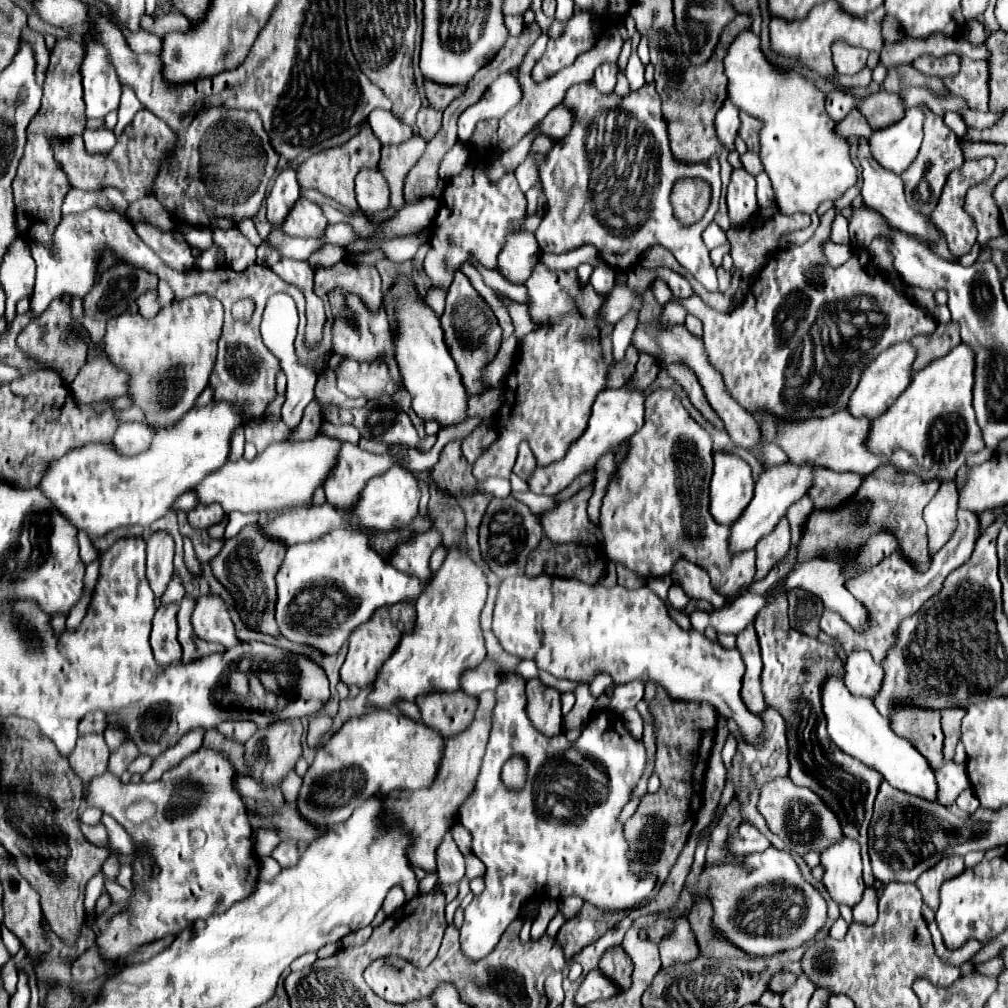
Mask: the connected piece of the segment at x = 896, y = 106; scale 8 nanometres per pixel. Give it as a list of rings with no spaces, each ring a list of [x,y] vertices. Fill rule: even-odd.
[[[881,90],[877,94],[869,94],[861,102],[859,110],[867,118],[871,128],[879,130],[879,128],[887,128],[899,122],[905,116],[905,102],[901,94],[891,94],[891,92]]]

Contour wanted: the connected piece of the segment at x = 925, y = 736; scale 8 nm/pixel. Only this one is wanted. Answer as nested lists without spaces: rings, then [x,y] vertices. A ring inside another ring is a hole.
[[[901,708],[893,712],[891,726],[897,734],[907,738],[921,754],[925,754],[935,770],[943,764],[943,730],[939,712]]]

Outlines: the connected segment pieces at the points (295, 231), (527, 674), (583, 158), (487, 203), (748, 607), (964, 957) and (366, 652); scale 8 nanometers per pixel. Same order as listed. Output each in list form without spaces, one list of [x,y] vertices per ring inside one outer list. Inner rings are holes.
[[[299,198],[299,202],[293,206],[289,216],[285,218],[281,230],[285,234],[301,236],[301,238],[323,238],[327,226],[329,222],[323,210],[317,204],[305,198]]]
[[[521,660],[521,664],[515,668],[515,674],[521,674],[525,680],[537,678],[537,666],[533,660]]]
[[[587,80],[573,84],[563,104],[575,114],[573,128],[565,138],[555,140],[547,154],[537,156],[543,192],[549,196],[547,214],[535,232],[541,252],[563,254],[583,244],[593,244],[611,268],[627,270],[643,252],[659,244],[671,250],[677,262],[709,292],[717,290],[715,266],[701,238],[719,208],[721,178],[717,174],[717,156],[695,164],[679,162],[673,156],[667,124],[657,108],[661,106],[661,98],[655,90],[655,82],[621,98],[615,92],[601,94],[595,84]],[[649,158],[657,162],[651,164]],[[685,176],[703,178],[713,188],[709,210],[693,226],[681,226],[669,204],[673,182]]]
[[[471,162],[469,168],[451,178],[451,184],[443,192],[441,206],[431,228],[431,248],[423,262],[433,288],[449,290],[455,268],[467,262],[469,254],[475,254],[483,266],[495,268],[497,250],[501,250],[505,234],[517,230],[517,222],[525,216],[525,212],[527,200],[525,194],[519,190],[517,178],[513,174],[501,178],[497,184],[489,184],[485,164]]]
[[[745,592],[737,596],[731,604],[725,604],[723,608],[713,608],[709,612],[697,610],[695,630],[703,632],[707,626],[713,626],[717,634],[737,634],[749,622],[755,620],[761,606],[765,606],[765,596],[755,596],[751,592]]]
[[[936,921],[928,924],[931,932],[933,944],[936,954],[944,961],[953,966],[961,966],[971,958],[983,947],[983,944],[977,940],[969,940],[963,947],[955,950],[948,949],[942,938],[942,934],[938,929]]]
[[[399,602],[395,606],[383,606],[383,608],[375,610],[375,614],[365,624],[357,626],[353,630],[351,638],[349,638],[349,652],[347,652],[347,658],[345,658],[345,662],[341,666],[341,680],[347,686],[355,684],[359,688],[373,684],[377,668],[395,650],[397,642],[401,640],[401,634],[405,630],[413,628],[413,618],[415,618],[413,602]]]

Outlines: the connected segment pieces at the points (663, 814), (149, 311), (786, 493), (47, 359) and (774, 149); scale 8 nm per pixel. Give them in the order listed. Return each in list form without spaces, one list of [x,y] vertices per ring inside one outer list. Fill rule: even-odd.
[[[645,686],[645,702],[653,716],[657,734],[657,774],[661,788],[655,794],[645,794],[631,820],[625,824],[625,838],[629,844],[627,858],[633,872],[649,872],[657,876],[657,888],[669,876],[679,852],[687,844],[691,828],[697,822],[697,814],[703,802],[703,776],[713,748],[713,736],[717,728],[717,710],[703,702],[673,700],[661,686]],[[651,848],[655,856],[645,856],[641,850]]]
[[[149,292],[149,294],[143,294],[137,298],[139,302],[139,308],[141,308],[141,314],[145,318],[153,318],[157,312],[159,312],[159,306],[157,306],[157,292]]]
[[[789,462],[789,464],[767,468],[761,474],[761,478],[757,480],[757,484],[755,484],[753,500],[743,510],[743,514],[737,518],[737,522],[731,526],[729,550],[733,554],[737,554],[741,550],[755,548],[755,544],[765,534],[769,534],[773,530],[773,526],[779,522],[779,518],[785,516],[787,506],[793,504],[793,502],[797,502],[801,496],[805,496],[811,484],[813,484],[813,466],[793,466],[793,462]]]
[[[61,296],[61,300],[53,300],[49,308],[19,334],[17,344],[27,356],[37,358],[49,368],[59,370],[65,376],[65,382],[71,384],[79,368],[85,364],[85,350],[87,350],[87,344],[81,338],[81,334],[75,330],[75,326],[77,324],[71,320],[69,314],[69,296]]]
[[[741,30],[731,46],[727,48],[727,56],[723,60],[725,76],[729,80],[727,92],[729,100],[743,112],[759,118],[763,122],[761,128],[761,162],[765,172],[769,174],[777,198],[777,208],[781,214],[807,212],[813,214],[817,206],[825,200],[835,200],[845,194],[857,182],[857,170],[849,158],[849,144],[833,134],[835,122],[825,112],[825,96],[801,74],[797,72],[781,72],[771,66],[761,48],[759,36],[753,30]]]

